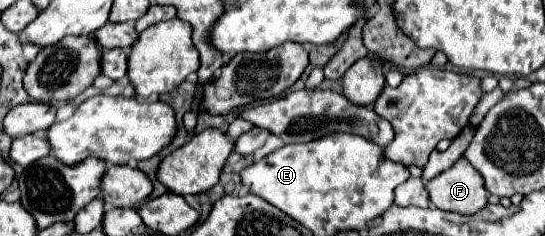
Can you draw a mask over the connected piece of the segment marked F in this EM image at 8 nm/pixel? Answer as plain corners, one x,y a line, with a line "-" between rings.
460,158
452,168
428,180
426,190
432,206
446,212
472,216
488,204
484,180
472,164
466,164
466,158

